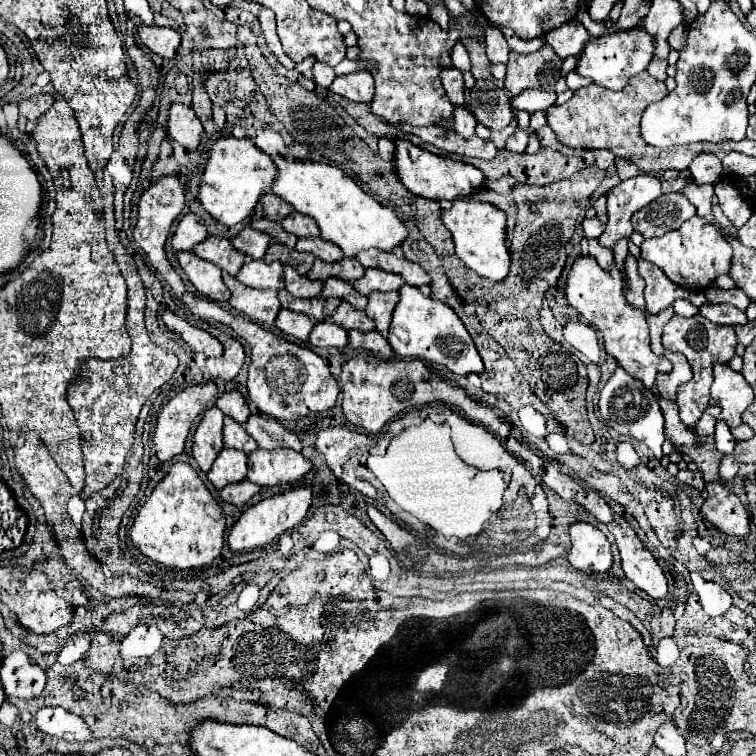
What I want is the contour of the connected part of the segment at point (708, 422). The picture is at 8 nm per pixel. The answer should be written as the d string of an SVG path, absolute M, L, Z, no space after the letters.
M703 414L701 420L695 424L695 432L697 432L697 436L701 436L701 438L711 436L711 434L715 432L715 418L709 416L709 414Z

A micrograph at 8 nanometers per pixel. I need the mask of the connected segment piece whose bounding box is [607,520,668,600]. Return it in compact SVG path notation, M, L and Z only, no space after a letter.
M609 522L609 532L615 536L615 544L621 554L621 564L625 576L643 592L647 592L651 598L665 598L668 594L668 582L651 552L643 546L643 542L637 538L629 522Z

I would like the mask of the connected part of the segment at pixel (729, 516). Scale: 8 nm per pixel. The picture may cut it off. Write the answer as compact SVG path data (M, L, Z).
M707 484L707 498L701 508L707 522L719 532L733 538L747 538L751 534L751 522L741 500L723 484Z

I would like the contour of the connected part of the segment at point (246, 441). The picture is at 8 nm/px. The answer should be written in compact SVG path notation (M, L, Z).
M225 418L223 442L227 448L235 448L235 450L241 450L245 454L257 450L257 442L245 432L245 428L241 424L237 424L235 420L229 420L229 418Z

